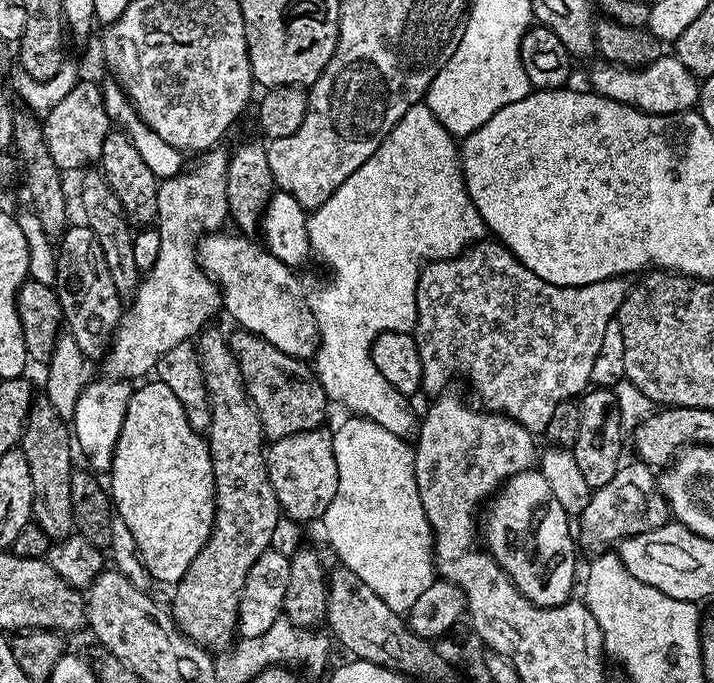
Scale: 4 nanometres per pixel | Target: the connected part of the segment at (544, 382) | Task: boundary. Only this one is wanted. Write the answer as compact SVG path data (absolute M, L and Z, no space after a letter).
M477 242L461 252L459 256L452 256L448 260L434 260L425 263L420 273L418 290L416 291L416 326L414 329L418 354L422 358L422 382L420 387L425 393L428 391L430 397L436 398L449 387L447 384L451 380L456 380L459 376L465 376L468 379L469 386L476 391L477 398L484 403L481 405L487 411L508 416L514 422L520 423L530 433L543 434L546 426L550 426L550 418L554 415L554 409L558 407L558 402L566 402L579 397L593 383L593 381L591 382L592 371L596 368L596 359L599 358L600 351L604 348L604 339L608 336L608 327L611 324L613 327L622 302L629 294L630 284L627 284L629 282L627 279L611 276L610 279L602 282L583 284L573 288L554 286L550 282L538 278L538 274L534 274L521 260L517 260L503 244L499 242L484 243Z

